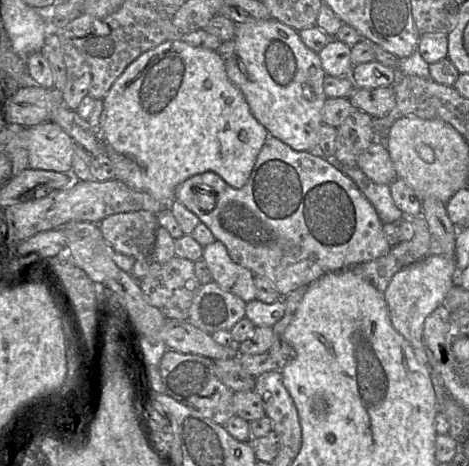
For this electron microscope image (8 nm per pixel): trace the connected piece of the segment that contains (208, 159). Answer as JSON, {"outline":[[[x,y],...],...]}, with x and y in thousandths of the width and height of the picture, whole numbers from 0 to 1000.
{"outline":[[[354,88],[339,99],[307,112],[286,129],[243,176],[222,215],[222,234],[215,245],[215,296],[224,309],[224,328],[235,339],[247,371],[247,384],[269,393],[284,406],[307,410],[333,429],[367,438],[373,429],[373,410],[380,397],[399,384],[431,373],[454,369],[467,376],[488,399],[514,406],[527,393],[546,341],[574,292],[569,277],[537,247],[531,225],[507,187],[486,167],[480,131],[456,107],[414,101],[392,88]]]}

